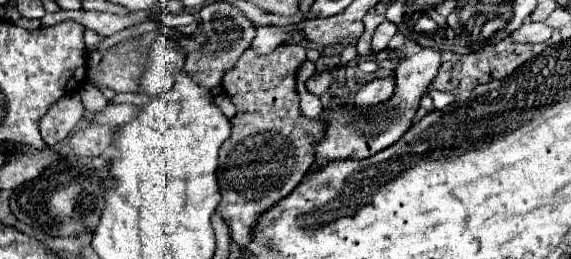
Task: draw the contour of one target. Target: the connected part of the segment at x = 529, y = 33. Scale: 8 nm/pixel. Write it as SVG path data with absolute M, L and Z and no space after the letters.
M526 21L520 29L512 33L514 41L518 43L544 43L550 39L550 35L552 29L546 23L534 23L534 21Z

